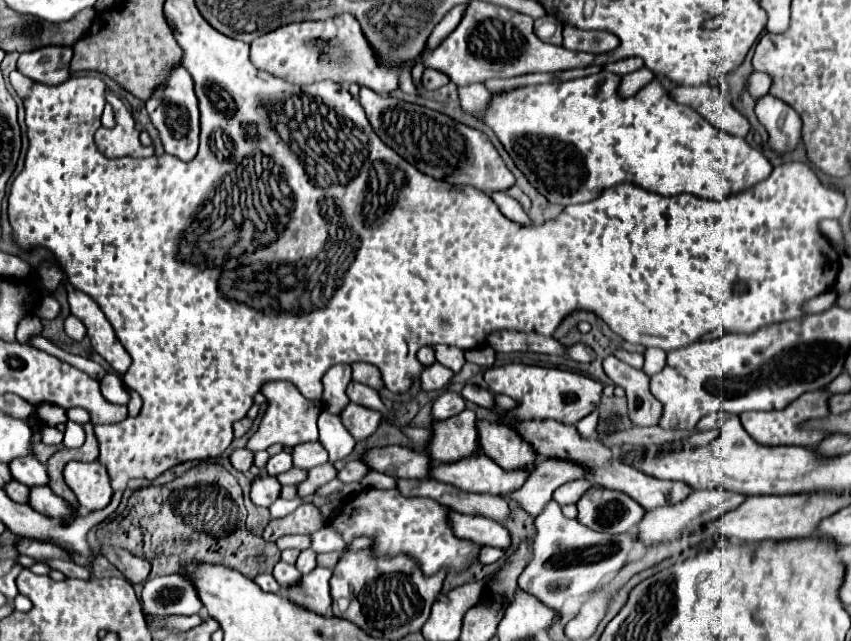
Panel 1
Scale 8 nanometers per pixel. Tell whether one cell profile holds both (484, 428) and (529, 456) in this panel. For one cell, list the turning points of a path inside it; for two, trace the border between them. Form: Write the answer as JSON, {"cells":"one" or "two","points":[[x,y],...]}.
{"cells":"one","points":[[487,428],[505,451]]}

